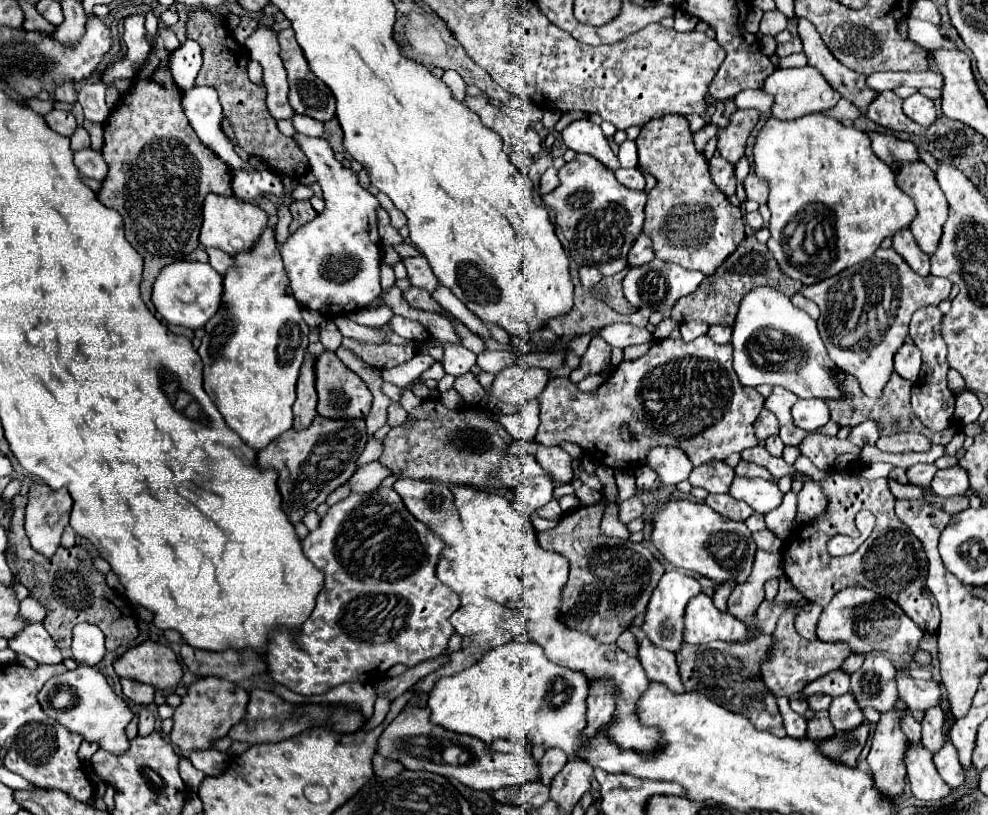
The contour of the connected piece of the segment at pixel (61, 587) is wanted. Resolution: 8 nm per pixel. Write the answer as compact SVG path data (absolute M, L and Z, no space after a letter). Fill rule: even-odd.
M17 495L13 497L13 503L15 503L13 505L15 513L13 513L9 539L15 545L17 561L9 567L21 577L21 583L29 589L29 593L47 609L47 617L43 625L49 631L49 635L55 639L57 647L61 651L71 649L71 629L81 621L93 623L105 633L109 651L117 649L121 643L129 643L131 639L135 639L137 623L133 619L131 605L125 601L125 597L115 595L115 591L107 587L105 577L93 567L91 555L85 551L85 547L81 545L73 545L69 549L59 547L53 557L43 557L41 553L33 551L23 529L23 511L27 505L27 497Z

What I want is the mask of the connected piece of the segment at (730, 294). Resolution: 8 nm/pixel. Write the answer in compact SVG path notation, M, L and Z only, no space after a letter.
M745 237L737 247L737 251L729 255L729 259L717 269L713 277L707 277L693 295L687 295L675 303L675 307L671 309L671 319L677 323L699 319L709 325L733 327L735 313L739 311L739 301L755 287L773 287L791 297L801 291L801 281L793 281L779 269L779 263L775 261L767 245L759 243L755 237Z

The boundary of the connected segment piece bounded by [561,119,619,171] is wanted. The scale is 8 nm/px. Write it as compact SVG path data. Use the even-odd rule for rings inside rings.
M579 119L573 121L571 125L567 125L563 129L563 141L569 149L573 149L575 153L587 153L595 159L599 159L607 169L617 171L619 169L619 159L615 157L615 153L609 147L607 137L603 135L601 127L595 125L589 119Z

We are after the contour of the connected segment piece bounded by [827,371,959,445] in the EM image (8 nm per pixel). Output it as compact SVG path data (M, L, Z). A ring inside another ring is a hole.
M839 371L837 373L837 377L839 377L839 381L841 381L841 389L843 389L843 393L845 393L845 397L841 399L841 401L827 401L827 405L829 405L829 409L831 409L831 421L835 421L837 425L849 425L849 427L855 427L855 425L859 425L861 421L865 421L865 419L875 419L879 425L879 429L881 429L881 436L894 435L901 433L901 431L917 431L917 433L923 433L923 435L927 435L935 445L947 445L951 439L953 439L953 435L959 431L959 427L957 427L957 423L955 425L951 425L949 429L945 429L945 431L941 431L941 433L935 433L935 431L931 431L928 429L915 417L915 413L911 411L911 381L907 381L907 379L903 379L903 377L899 377L897 373L893 373L893 377L891 377L891 381L885 385L885 391L883 391L883 397L881 399L869 399L869 397L863 397L863 393L861 393L861 389L859 389L859 381L855 379L855 377L851 377L849 373L845 373L845 371ZM893 425L899 425L899 429L893 429Z

